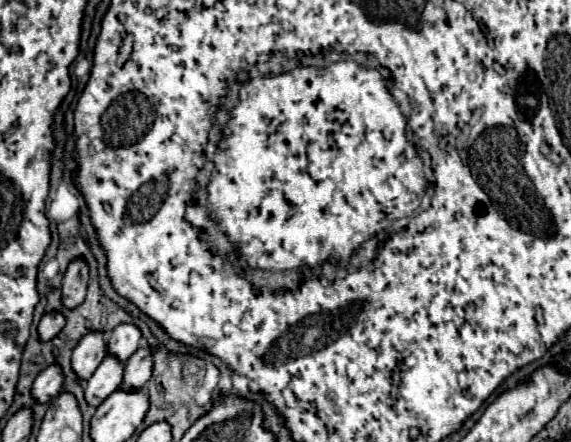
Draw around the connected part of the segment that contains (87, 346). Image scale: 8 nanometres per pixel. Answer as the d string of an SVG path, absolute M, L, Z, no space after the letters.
M90 331L84 335L72 353L72 367L76 375L86 381L98 369L102 359L106 357L106 337L104 331Z

